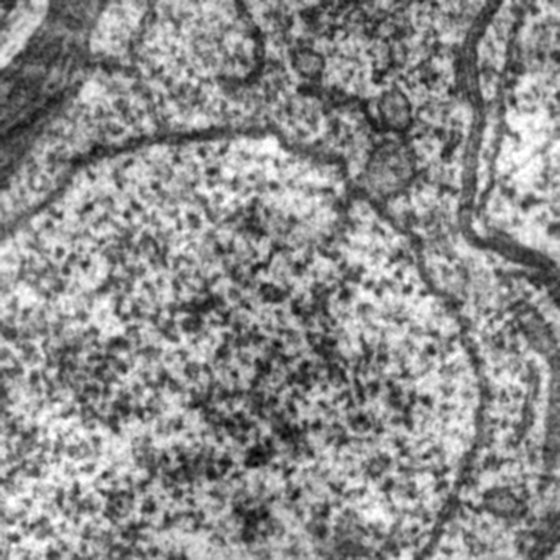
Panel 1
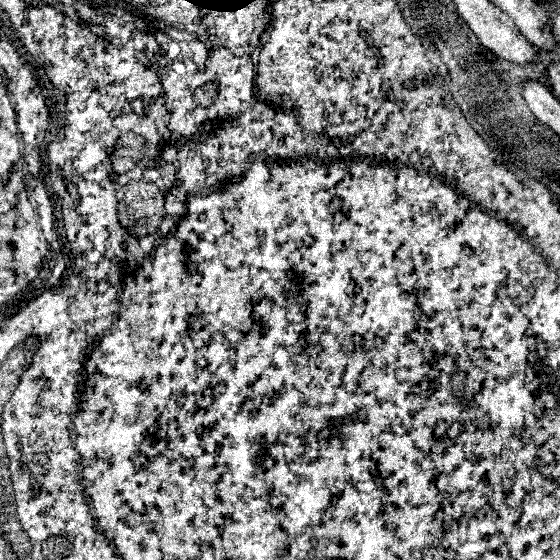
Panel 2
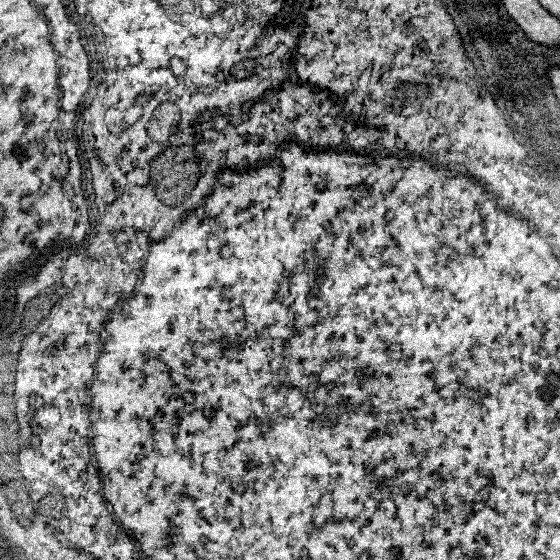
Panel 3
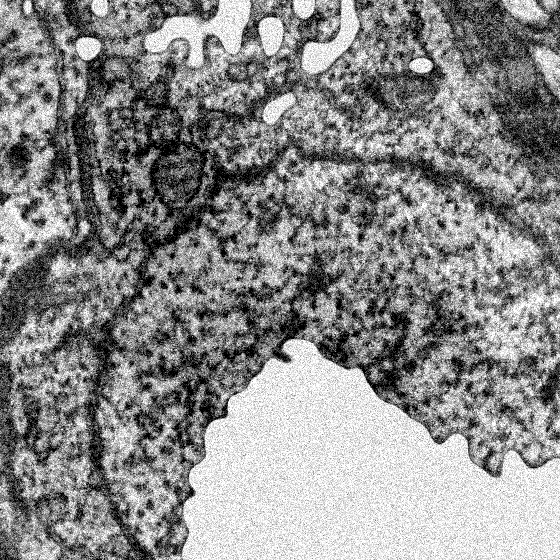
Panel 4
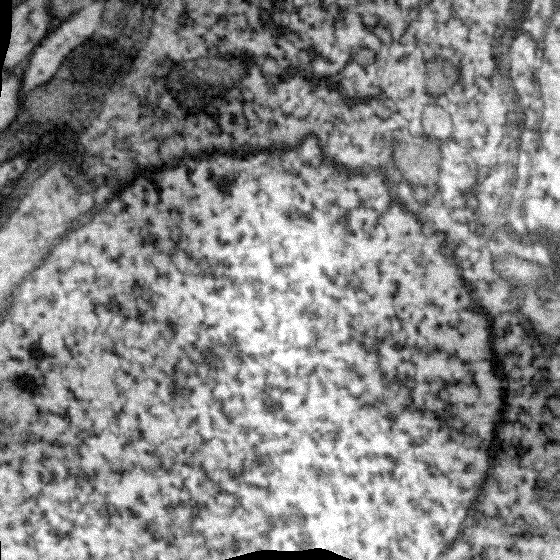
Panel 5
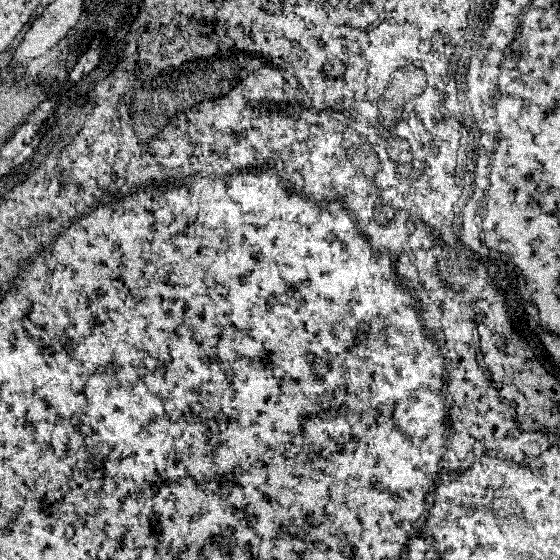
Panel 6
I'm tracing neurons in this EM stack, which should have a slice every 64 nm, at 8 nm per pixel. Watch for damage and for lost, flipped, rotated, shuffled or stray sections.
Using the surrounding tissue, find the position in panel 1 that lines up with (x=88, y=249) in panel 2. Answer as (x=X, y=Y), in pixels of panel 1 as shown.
(x=444, y=209)

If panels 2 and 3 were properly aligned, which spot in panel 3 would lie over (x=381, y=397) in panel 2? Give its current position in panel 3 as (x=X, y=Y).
(x=393, y=383)

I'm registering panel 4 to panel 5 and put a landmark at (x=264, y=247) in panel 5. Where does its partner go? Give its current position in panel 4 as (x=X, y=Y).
(x=336, y=261)

